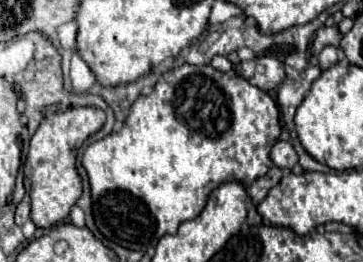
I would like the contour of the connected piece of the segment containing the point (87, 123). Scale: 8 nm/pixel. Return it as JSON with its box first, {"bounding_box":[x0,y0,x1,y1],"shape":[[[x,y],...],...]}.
{"bounding_box":[24,107,106,229],"shape":[[[72,107],[68,111],[46,117],[38,131],[30,141],[28,151],[28,171],[30,175],[24,179],[26,191],[32,201],[32,221],[36,227],[50,229],[54,223],[66,219],[70,215],[72,205],[82,195],[82,179],[76,169],[76,153],[78,147],[106,123],[106,113],[98,107]]]}

